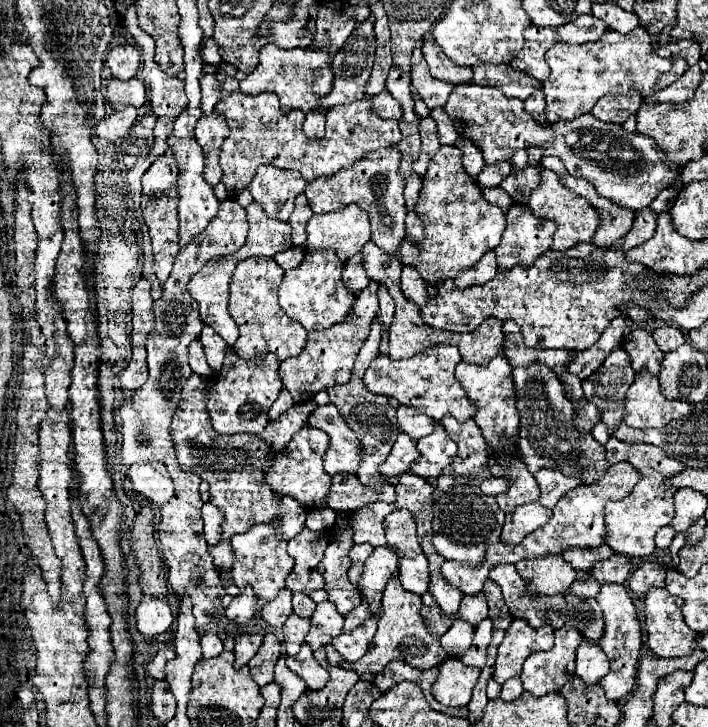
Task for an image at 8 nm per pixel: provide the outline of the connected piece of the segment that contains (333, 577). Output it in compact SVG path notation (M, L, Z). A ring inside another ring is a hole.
M347 530L341 536L337 536L337 542L331 542L327 546L325 558L317 566L317 570L325 578L325 590L329 594L329 600L337 606L339 614L343 616L361 604L359 590L349 582L349 576L347 576L347 570L351 566L351 560L347 554L351 546L353 546L351 532Z

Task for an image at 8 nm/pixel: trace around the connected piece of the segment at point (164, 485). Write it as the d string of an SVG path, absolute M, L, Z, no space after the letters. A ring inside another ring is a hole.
M159 462L133 464L129 468L129 478L133 488L157 506L163 506L173 496L173 482L167 476L167 468Z

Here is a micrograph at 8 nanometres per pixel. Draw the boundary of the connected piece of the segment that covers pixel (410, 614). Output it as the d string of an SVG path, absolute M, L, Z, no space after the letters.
M393 578L383 592L381 606L383 606L383 612L381 612L381 618L377 620L377 634L375 634L373 644L369 646L367 654L363 658L359 658L357 662L347 662L347 660L341 660L339 652L331 644L327 644L327 662L331 666L343 666L347 670L355 670L357 674L381 674L385 670L385 666L393 660L401 660L419 670L433 668L445 660L445 652L439 644L439 638L427 634L425 624L419 616L421 596L405 590L399 584L399 580Z

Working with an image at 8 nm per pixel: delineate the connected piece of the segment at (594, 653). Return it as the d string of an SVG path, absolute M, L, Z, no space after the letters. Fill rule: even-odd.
M587 638L579 644L575 662L577 662L575 674L579 678L583 678L585 684L597 684L597 680L601 676L605 676L607 674L607 668L609 668L607 656L601 650L601 646L597 642L587 640Z

